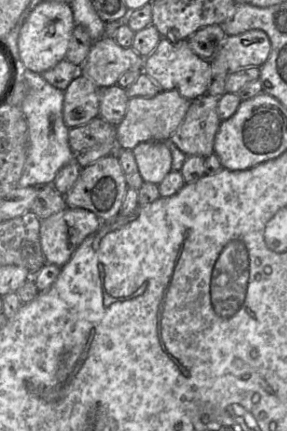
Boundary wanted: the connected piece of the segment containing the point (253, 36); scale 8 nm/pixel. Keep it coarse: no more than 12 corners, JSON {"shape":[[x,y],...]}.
{"shape":[[258,29],[229,35],[213,59],[229,71],[261,67],[271,51]]}

